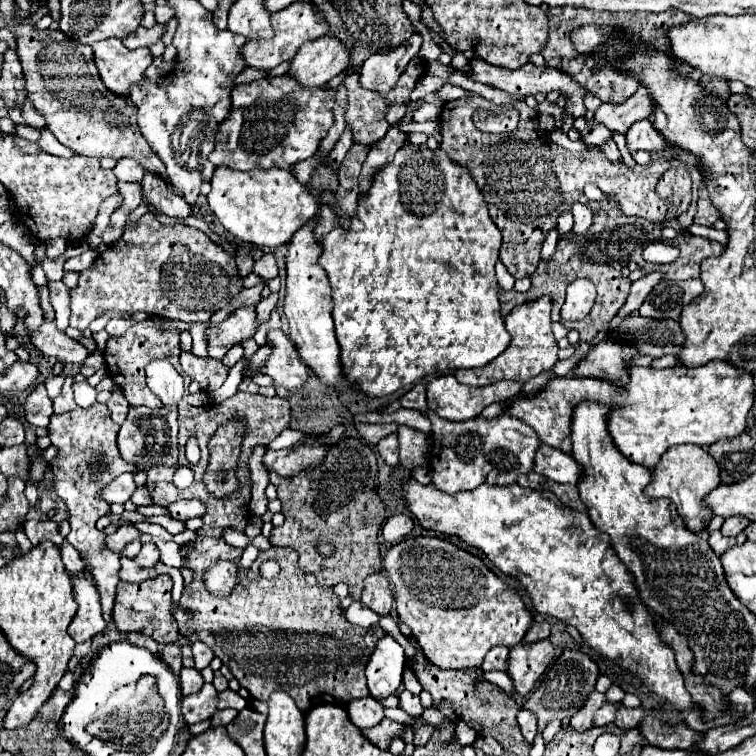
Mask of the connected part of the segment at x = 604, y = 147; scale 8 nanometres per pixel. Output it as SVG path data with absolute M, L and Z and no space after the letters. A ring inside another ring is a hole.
M609 138L605 144L601 144L601 146L597 146L597 150L601 150L611 162L617 162L617 160L621 160L621 154L619 154L619 150L617 150L617 144L613 142L613 138Z

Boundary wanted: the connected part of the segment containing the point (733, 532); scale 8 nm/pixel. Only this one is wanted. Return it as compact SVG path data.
M729 516L727 520L725 520L725 524L721 526L721 532L725 534L725 536L737 536L739 532L743 532L747 526L749 526L751 522L749 522L749 518L741 518L741 516Z

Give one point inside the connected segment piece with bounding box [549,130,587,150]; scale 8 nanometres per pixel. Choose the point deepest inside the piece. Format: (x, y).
(557, 136)

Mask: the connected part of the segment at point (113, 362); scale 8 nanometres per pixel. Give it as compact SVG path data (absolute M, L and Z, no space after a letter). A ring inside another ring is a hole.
M147 318L135 326L131 326L121 338L109 340L105 348L105 364L115 380L115 384L123 390L125 398L131 406L149 406L149 408L161 408L163 402L147 388L145 384L145 366L155 358L165 358L171 364L181 370L179 362L179 336L175 330L161 330L157 318Z

